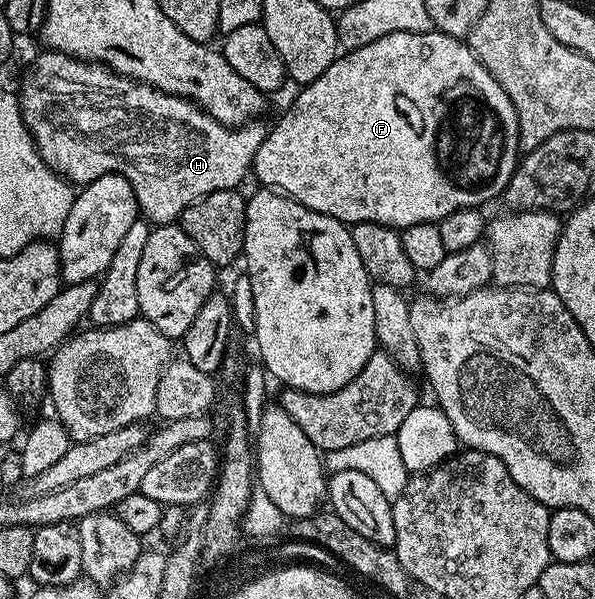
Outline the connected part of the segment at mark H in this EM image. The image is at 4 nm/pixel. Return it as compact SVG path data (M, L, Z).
M49 49L43 50L43 55L34 63L34 68L26 75L26 80L22 83L20 90L20 102L22 105L22 116L26 122L26 128L30 131L30 136L34 138L34 144L38 147L40 157L47 163L57 175L63 179L69 179L71 184L85 185L96 181L96 177L104 177L108 173L116 173L123 177L132 185L136 193L139 212L151 224L154 225L174 225L181 220L184 209L192 205L196 200L203 199L206 195L211 195L217 191L232 191L239 186L245 175L251 174L254 158L260 149L260 145L266 139L267 128L261 127L261 122L255 121L247 123L244 127L229 128L223 123L218 123L211 115L207 115L200 107L194 106L188 99L181 99L175 95L169 95L159 91L156 87L150 87L147 83L137 83L125 75L117 75L108 67L103 67L100 63L85 63L83 59L74 59L71 55L62 55L58 51Z

